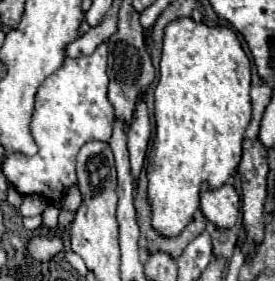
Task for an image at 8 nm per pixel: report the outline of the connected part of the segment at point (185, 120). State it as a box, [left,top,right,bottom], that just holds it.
[149,17,251,235]

